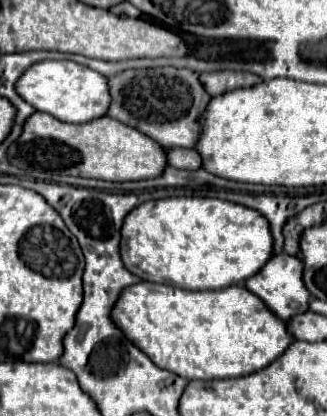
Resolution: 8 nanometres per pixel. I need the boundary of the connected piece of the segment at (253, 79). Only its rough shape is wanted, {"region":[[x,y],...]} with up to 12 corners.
{"region":[[245,71],[201,73],[211,97],[255,87],[263,79]]}

